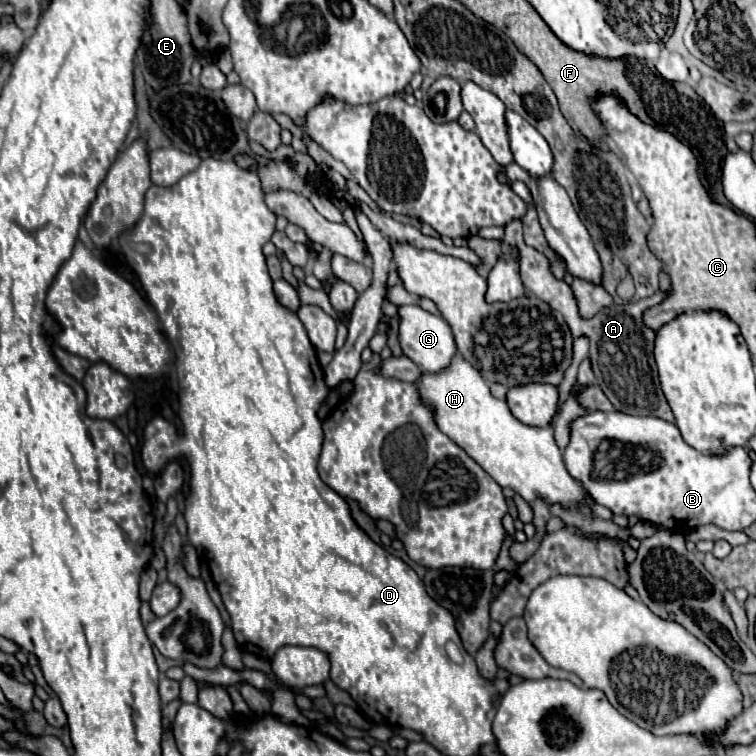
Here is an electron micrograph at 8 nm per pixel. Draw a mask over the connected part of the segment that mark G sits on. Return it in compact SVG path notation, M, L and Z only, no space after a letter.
M404 305L400 307L400 345L404 355L408 355L414 363L418 363L424 373L438 373L446 369L456 355L456 343L450 325L444 317L432 315L418 305Z

